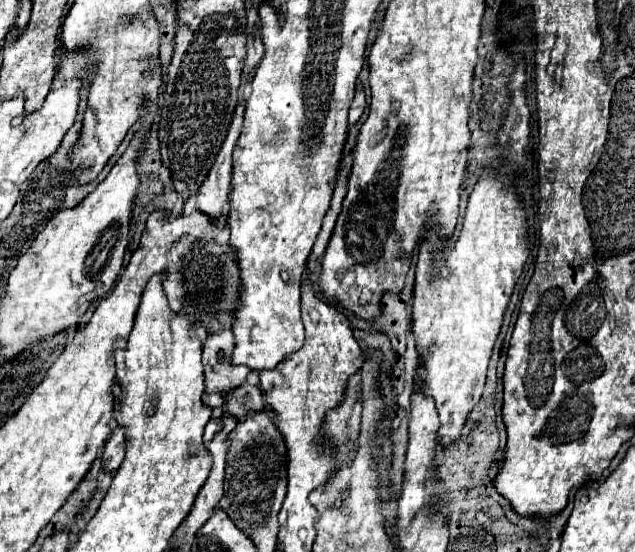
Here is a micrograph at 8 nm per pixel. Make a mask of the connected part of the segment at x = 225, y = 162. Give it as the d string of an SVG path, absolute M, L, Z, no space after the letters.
M236 114L232 128L222 142L222 148L212 164L210 174L206 176L206 182L200 184L196 190L196 208L208 216L218 218L222 214L222 208L228 202L228 190L230 190L230 174L232 174L232 150L238 138L238 126L242 124L242 118Z

